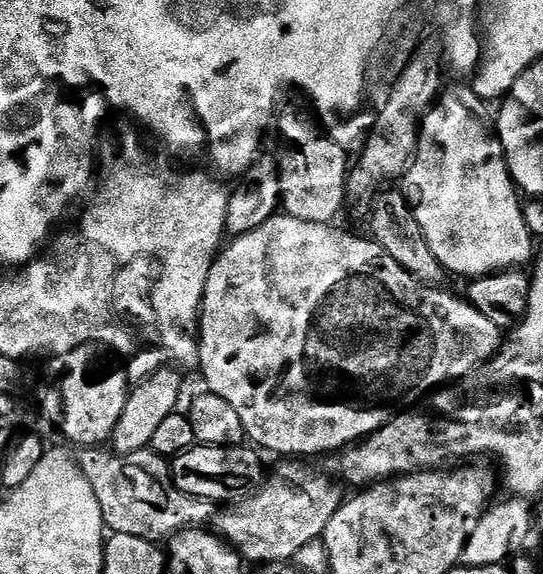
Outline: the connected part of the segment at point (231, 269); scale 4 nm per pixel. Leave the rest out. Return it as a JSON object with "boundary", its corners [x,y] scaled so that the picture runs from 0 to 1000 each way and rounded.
{"boundary":[[[525,375],[497,378],[479,395],[471,395],[471,402],[457,402],[429,415],[403,439],[372,516],[365,636],[372,643],[374,660],[379,662],[378,676],[405,688],[405,695],[427,702],[435,723],[442,723],[442,737],[449,737],[455,763],[477,784],[499,782],[505,789],[527,789],[519,793],[532,793],[541,800],[571,800],[564,796],[608,789],[613,782],[628,786],[680,761],[683,754],[705,747],[716,733],[724,733],[737,716],[768,707],[768,699],[777,690],[783,693],[808,674],[842,666],[836,664],[842,657],[864,659],[875,645],[917,617],[928,592],[926,575],[917,573],[913,563],[891,556],[891,549],[884,549],[884,542],[877,542],[877,535],[864,523],[851,519],[849,524],[840,512],[820,510],[823,505],[814,500],[779,497],[751,472],[744,472],[744,465],[737,465],[737,458],[729,458],[729,451],[715,444],[707,429],[680,411],[650,413],[630,399],[615,397],[622,395],[613,390],[560,389],[560,382]]]}

